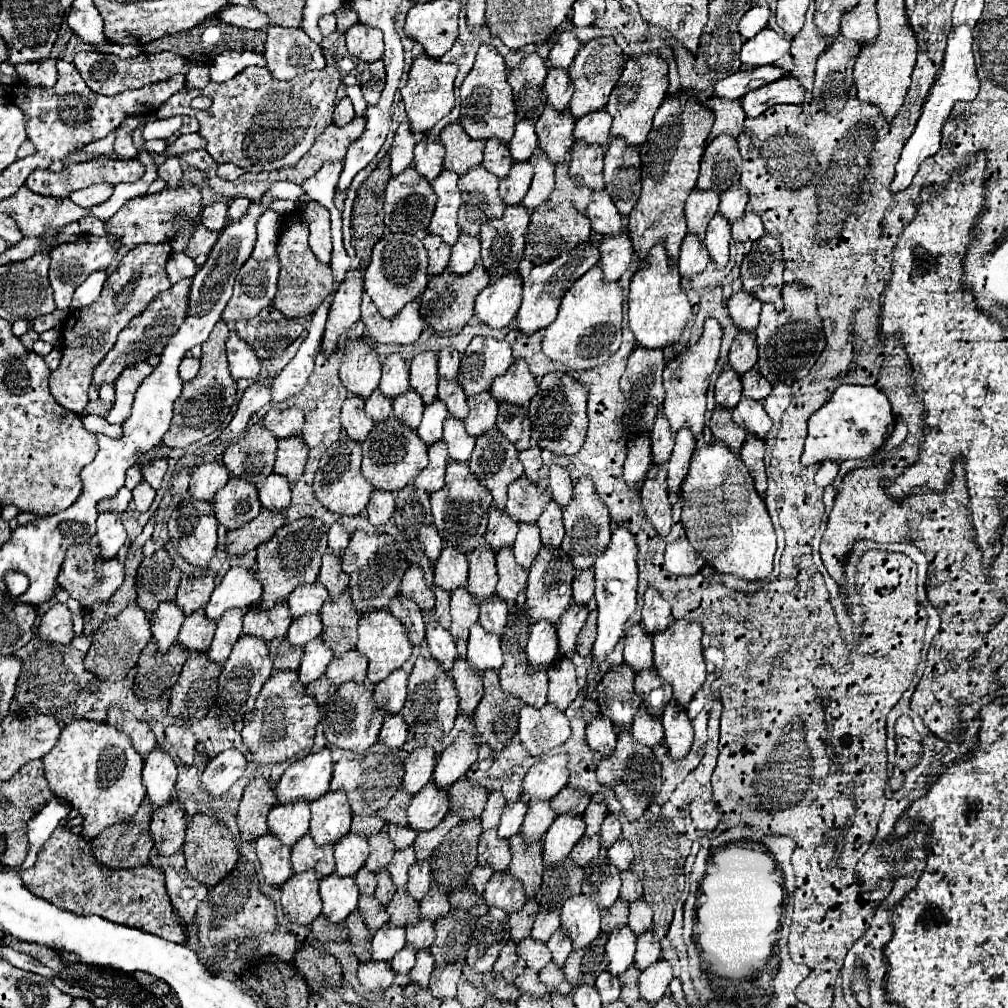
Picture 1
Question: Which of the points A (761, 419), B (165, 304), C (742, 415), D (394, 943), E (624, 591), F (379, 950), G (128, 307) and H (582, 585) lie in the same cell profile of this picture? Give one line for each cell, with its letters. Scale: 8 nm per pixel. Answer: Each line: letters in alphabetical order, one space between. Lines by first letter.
A C
B
D F
E
G
H

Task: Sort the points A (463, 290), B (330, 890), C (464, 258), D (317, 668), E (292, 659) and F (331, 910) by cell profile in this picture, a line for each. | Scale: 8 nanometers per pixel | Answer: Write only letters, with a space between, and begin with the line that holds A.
A
B F
C
D
E

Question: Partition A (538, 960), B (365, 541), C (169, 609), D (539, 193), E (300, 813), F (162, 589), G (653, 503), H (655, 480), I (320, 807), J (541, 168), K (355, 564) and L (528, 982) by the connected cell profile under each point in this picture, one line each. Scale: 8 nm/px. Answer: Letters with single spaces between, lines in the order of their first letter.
A
B K
C
D J
E
F
G H
I
L

